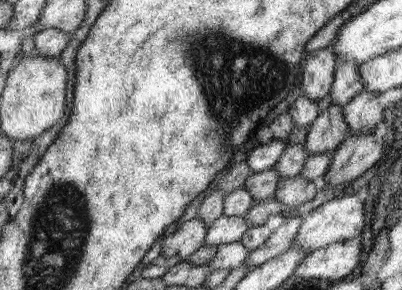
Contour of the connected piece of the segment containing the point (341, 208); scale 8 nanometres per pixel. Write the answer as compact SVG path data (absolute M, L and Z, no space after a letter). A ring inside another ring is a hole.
M346 191L344 196L333 198L303 216L301 229L295 237L294 245L299 246L299 250L313 252L333 243L353 239L363 233L365 220L365 200L361 200L356 194L349 194L349 191Z

